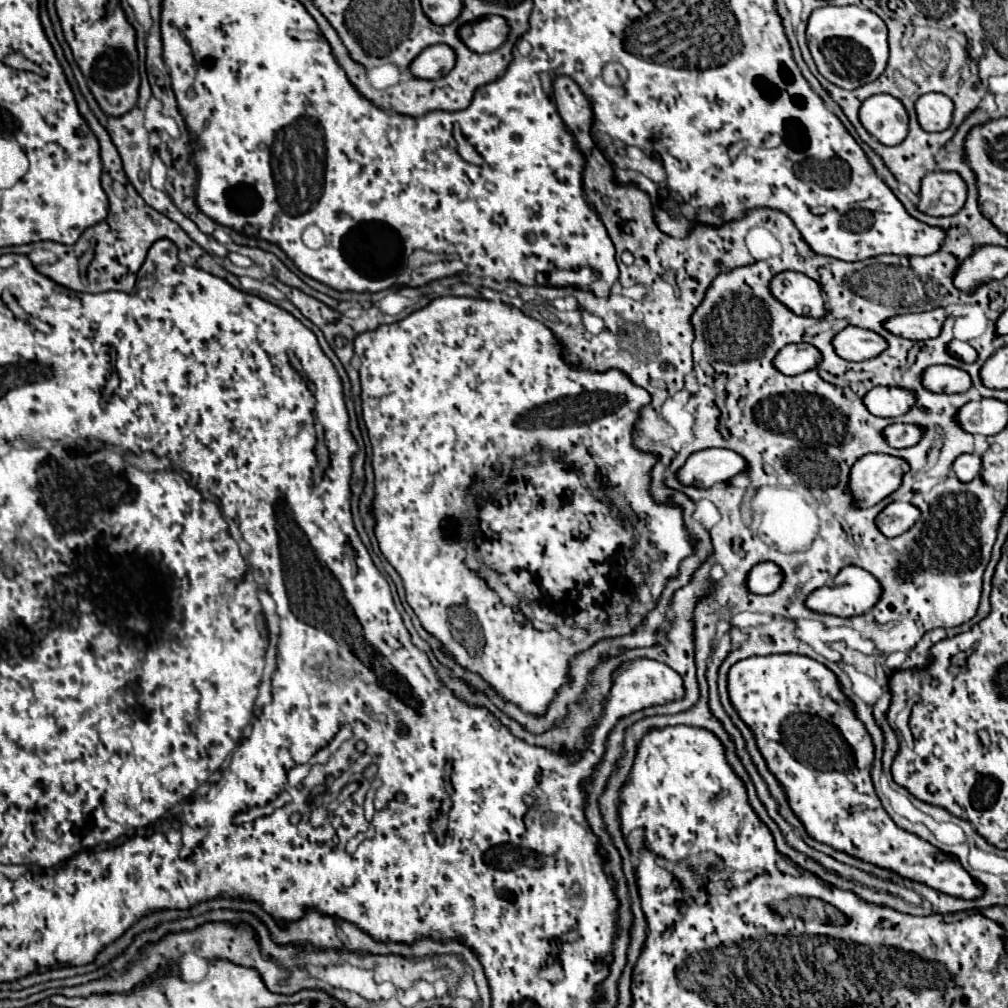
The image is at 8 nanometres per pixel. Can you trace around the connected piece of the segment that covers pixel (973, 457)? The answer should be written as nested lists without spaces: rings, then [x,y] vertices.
[[[962,454],[954,462],[954,474],[962,482],[970,482],[976,478],[976,474],[982,470],[982,458],[978,454]]]

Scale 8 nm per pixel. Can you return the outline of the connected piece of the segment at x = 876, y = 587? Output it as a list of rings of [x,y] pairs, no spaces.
[[[846,566],[834,578],[832,586],[814,590],[810,600],[806,600],[806,606],[814,612],[850,618],[874,608],[880,596],[882,586],[870,572],[858,566]]]

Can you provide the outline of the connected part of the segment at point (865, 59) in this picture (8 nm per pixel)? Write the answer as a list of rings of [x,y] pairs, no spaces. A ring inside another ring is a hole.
[[[824,6],[812,12],[806,28],[808,48],[820,74],[844,90],[874,82],[888,64],[888,28],[884,20],[860,6]]]

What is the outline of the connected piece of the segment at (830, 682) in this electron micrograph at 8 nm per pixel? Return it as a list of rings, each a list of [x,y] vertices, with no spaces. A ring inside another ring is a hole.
[[[798,654],[752,656],[736,662],[730,668],[728,692],[734,708],[740,712],[740,718],[754,730],[758,748],[766,758],[768,768],[784,786],[792,810],[802,820],[812,838],[876,866],[890,868],[904,878],[922,882],[954,898],[976,900],[984,894],[984,886],[976,882],[956,858],[938,850],[920,836],[898,828],[880,806],[870,774],[874,762],[872,738],[856,716],[852,702],[844,696],[838,676],[830,668],[816,662],[814,658]]]

